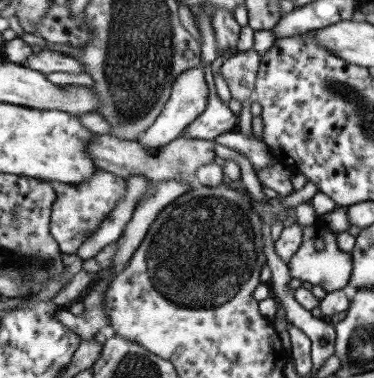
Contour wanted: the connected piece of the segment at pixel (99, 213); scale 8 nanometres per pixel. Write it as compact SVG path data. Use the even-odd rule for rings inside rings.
M97 169L95 174L82 183L51 182L56 192L56 200L52 204L49 231L52 239L59 245L60 252L76 254L88 237L98 231L102 221L116 209L116 204L126 196L127 181L112 172Z

